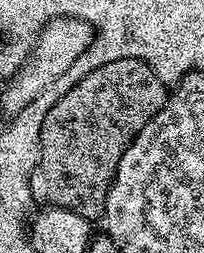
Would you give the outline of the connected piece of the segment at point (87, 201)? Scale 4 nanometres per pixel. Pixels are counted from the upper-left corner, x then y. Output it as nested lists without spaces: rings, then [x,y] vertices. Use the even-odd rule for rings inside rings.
[[[120,58],[116,62],[98,64],[76,86],[66,89],[48,110],[40,130],[42,152],[30,179],[33,203],[46,208],[67,208],[91,222],[101,221],[106,215],[106,199],[120,158],[130,143],[148,126],[148,122],[166,104],[168,85],[143,60]]]

